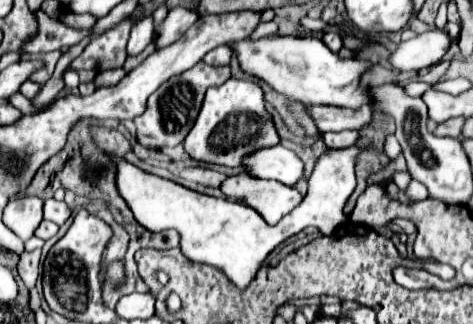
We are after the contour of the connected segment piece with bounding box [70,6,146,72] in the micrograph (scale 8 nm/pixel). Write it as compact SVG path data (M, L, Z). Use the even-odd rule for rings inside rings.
M136 6L136 10L124 18L120 24L116 24L114 28L106 30L102 36L94 38L84 52L72 60L70 68L78 70L78 68L86 68L86 70L110 70L110 68L122 68L124 60L126 60L126 44L130 38L130 30L132 26L142 20L146 16L142 6Z

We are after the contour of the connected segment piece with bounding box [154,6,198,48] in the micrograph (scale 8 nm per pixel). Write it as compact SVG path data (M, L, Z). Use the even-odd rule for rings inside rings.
M178 6L172 8L166 16L166 20L160 24L160 28L154 32L154 42L158 44L158 48L164 48L172 42L176 42L178 38L182 38L182 34L188 30L188 26L192 26L196 22L198 14L190 8Z

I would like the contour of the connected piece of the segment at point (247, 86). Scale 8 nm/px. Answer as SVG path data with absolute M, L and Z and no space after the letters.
M228 78L222 86L212 86L206 92L200 114L184 138L184 150L198 162L242 166L248 154L280 144L278 130L264 106L264 92L254 80Z

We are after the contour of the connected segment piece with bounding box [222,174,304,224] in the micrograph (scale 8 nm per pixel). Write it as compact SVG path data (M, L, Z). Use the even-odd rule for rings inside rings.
M248 174L226 178L222 182L222 192L228 198L244 200L244 204L252 206L268 224L278 224L304 198L296 188L272 180L252 178Z

